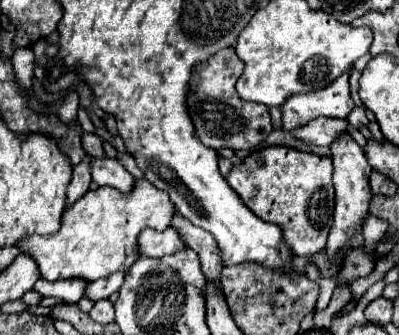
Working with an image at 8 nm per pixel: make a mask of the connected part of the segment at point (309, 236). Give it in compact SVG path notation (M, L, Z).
M293 147L255 149L239 165L233 165L227 183L257 217L283 229L283 237L295 255L313 257L325 249L333 223L331 157L303 153Z

